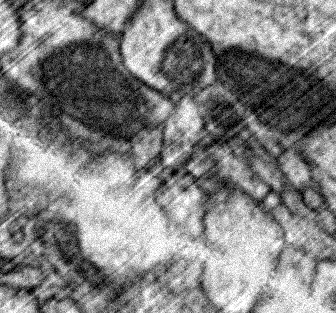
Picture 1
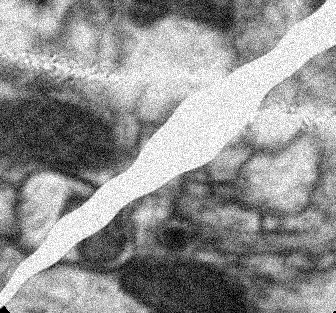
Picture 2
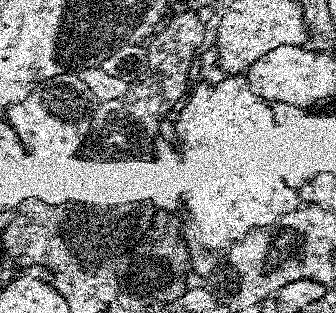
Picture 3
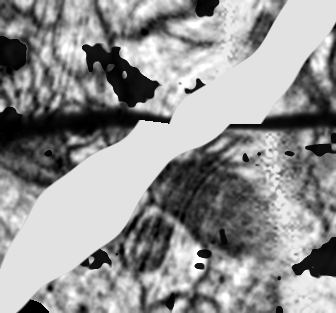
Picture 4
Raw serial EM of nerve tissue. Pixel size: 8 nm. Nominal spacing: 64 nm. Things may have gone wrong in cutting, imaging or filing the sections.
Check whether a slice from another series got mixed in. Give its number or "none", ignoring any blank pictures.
none

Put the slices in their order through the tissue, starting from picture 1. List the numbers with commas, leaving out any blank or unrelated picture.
1, 2, 3, 4

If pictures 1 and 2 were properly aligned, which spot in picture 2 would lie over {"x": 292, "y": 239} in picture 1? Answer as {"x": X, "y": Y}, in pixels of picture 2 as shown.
{"x": 310, "y": 215}

